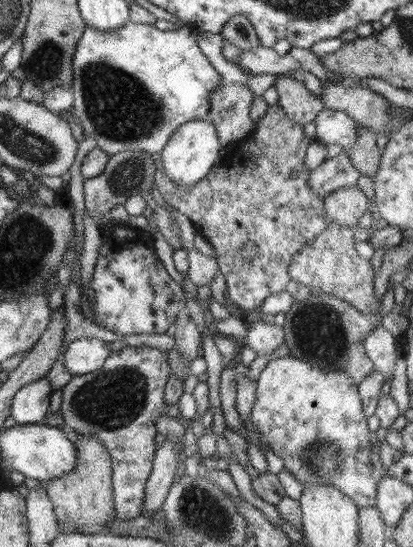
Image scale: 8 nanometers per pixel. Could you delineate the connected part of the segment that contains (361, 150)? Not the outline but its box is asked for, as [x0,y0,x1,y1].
[348,125,382,179]

